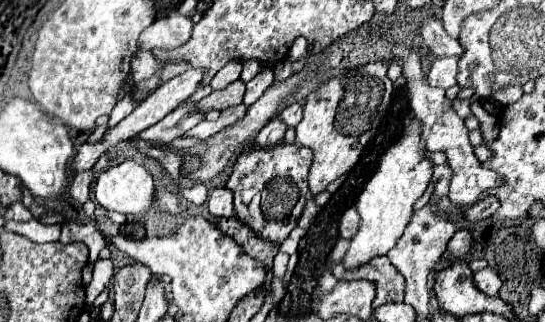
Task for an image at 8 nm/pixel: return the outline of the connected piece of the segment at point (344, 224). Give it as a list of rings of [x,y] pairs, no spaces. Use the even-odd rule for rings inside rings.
[[[349,207],[349,209],[341,215],[339,235],[341,235],[343,239],[353,239],[353,235],[357,233],[357,227],[359,227],[359,215],[357,215],[355,207]]]

